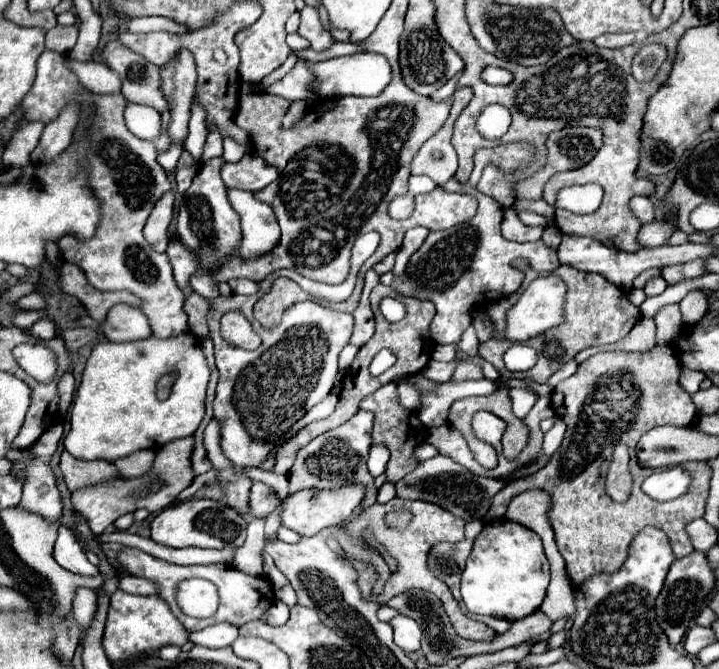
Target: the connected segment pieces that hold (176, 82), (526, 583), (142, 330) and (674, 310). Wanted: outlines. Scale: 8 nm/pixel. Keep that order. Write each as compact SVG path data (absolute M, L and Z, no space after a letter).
M181 51L181 55L177 55L177 59L169 63L169 67L161 69L161 91L169 103L169 137L173 145L187 139L195 79L197 75L193 71L193 57L189 55L189 51Z
M507 519L485 523L473 543L473 551L461 577L461 595L469 613L503 615L509 621L527 617L543 603L547 585L549 561L543 553L539 535L525 525Z
M117 303L109 309L105 321L99 325L101 333L105 339L121 343L121 341L131 341L131 339L143 339L149 337L149 323L145 315L141 313L139 307L127 305L127 303Z
M665 305L657 311L657 315L653 317L657 323L657 343L659 345L667 345L673 341L673 337L677 337L677 333L681 331L681 311L679 305Z

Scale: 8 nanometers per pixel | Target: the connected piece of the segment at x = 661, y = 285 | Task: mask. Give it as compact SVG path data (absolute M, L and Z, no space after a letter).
M653 277L653 279L649 279L647 281L647 285L645 285L645 295L659 295L659 293L663 293L665 291L665 287L667 287L667 282L663 279L663 277Z

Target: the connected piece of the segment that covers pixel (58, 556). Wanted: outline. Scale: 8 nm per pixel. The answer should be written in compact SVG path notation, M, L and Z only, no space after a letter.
M65 525L59 527L59 535L57 535L53 557L63 569L67 569L71 573L77 573L77 575L83 575L83 577L99 575L99 569L87 561L85 549L77 541L75 533Z

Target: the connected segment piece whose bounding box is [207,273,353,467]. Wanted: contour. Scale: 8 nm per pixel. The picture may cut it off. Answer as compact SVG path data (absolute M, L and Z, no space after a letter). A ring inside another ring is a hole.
M271 273L267 279L259 281L259 291L253 295L237 295L231 293L229 297L215 297L209 301L209 315L207 315L207 325L209 325L209 337L215 343L215 361L219 369L219 383L217 383L215 403L215 421L221 425L221 449L227 459L231 459L233 465L239 467L257 467L263 463L267 453L273 449L277 439L287 431L295 421L299 421L309 407L317 405L331 389L333 381L337 377L337 357L341 349L349 343L349 335L353 331L353 317L349 313L339 313L333 311L325 305L319 305L315 301L309 301L309 305L291 305L283 313L283 321L277 327L263 327L259 321L253 317L253 305L255 301L267 293L271 281L275 279L275 273ZM239 309L249 323L255 327L255 331L261 335L263 343L255 351L245 351L229 345L227 341L221 339L219 335L219 319L223 313Z

